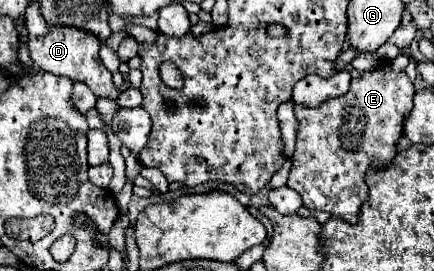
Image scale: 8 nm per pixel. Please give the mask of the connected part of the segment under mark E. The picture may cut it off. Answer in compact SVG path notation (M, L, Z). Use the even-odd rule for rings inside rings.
M384 62L378 68L364 72L360 80L352 80L350 92L346 96L324 100L316 108L296 106L296 118L300 122L300 128L286 186L302 196L302 204L306 208L324 210L334 218L340 218L348 224L356 224L360 206L366 202L364 176L370 168L386 168L398 154L396 144L402 136L404 118L410 114L412 96L414 84L410 82L410 78L404 72L394 72L390 64Z

